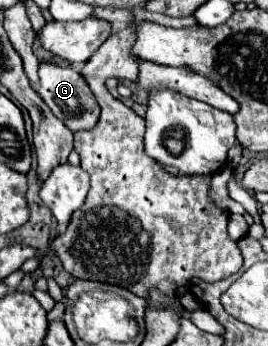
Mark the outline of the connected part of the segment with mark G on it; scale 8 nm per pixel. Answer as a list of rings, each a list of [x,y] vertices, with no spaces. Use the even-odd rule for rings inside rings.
[[[44,60],[44,62],[40,62],[38,76],[40,76],[40,90],[38,90],[38,94],[48,104],[52,114],[56,118],[60,118],[72,132],[88,130],[88,128],[92,128],[98,122],[100,106],[96,102],[96,98],[92,96],[86,80],[74,68],[70,68],[70,66],[64,68],[64,66],[58,66],[54,62],[46,62]]]

